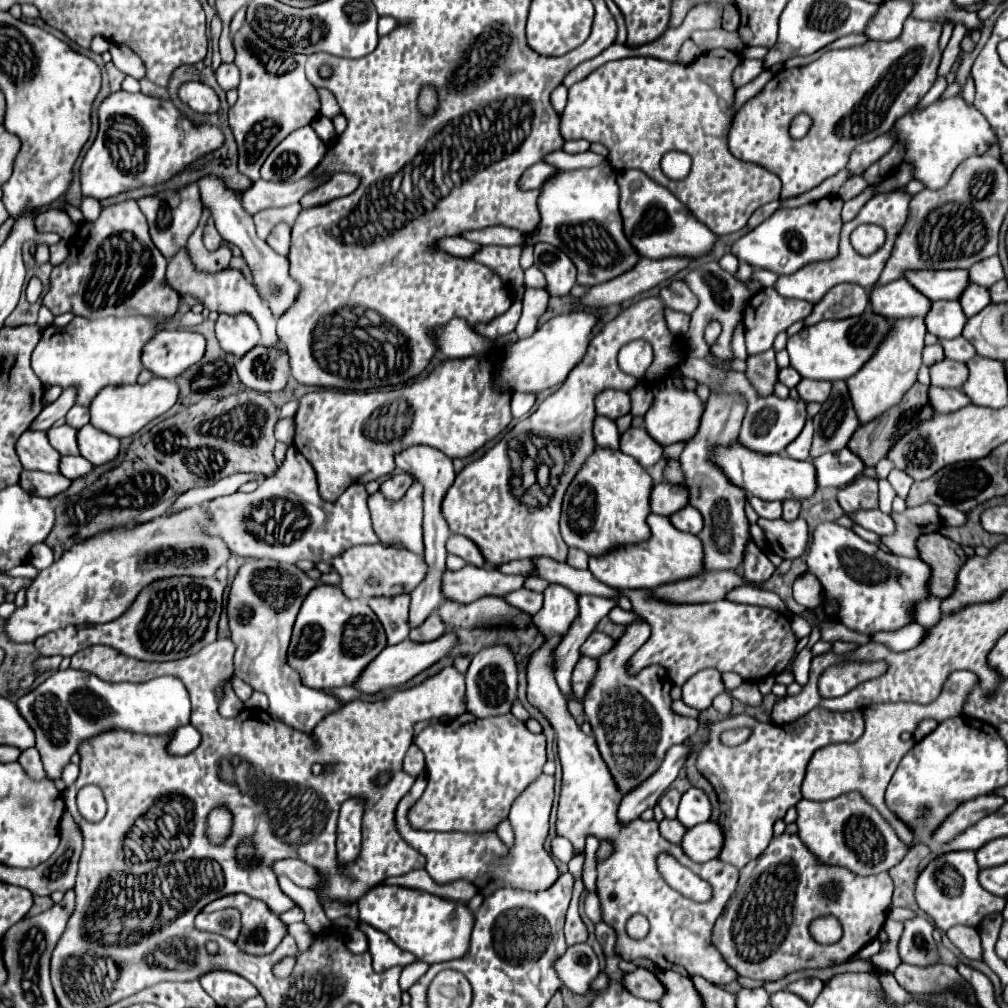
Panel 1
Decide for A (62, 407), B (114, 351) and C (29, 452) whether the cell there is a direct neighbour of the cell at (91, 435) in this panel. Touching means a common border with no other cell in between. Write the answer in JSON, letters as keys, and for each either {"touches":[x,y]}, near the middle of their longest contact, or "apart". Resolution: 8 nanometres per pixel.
{"A":"apart","B":"apart","C":"apart"}

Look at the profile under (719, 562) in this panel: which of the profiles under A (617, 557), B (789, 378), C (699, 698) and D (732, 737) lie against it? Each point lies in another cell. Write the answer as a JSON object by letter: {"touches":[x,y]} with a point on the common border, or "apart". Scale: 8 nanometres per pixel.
{"A":{"touches":[703,551]},"B":"apart","C":"apart","D":"apart"}

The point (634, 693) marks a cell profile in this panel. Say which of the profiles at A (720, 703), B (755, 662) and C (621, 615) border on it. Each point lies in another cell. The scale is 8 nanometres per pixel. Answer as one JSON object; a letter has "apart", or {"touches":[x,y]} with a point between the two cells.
{"A":"apart","B":{"touches":[649,664]},"C":{"touches":[634,621]}}

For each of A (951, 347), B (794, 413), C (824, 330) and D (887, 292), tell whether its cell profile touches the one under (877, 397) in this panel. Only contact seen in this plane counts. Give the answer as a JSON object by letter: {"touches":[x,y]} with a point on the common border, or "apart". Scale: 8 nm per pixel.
{"A":"apart","B":"apart","C":{"touches":[873,354]},"D":{"touches":[908,317]}}

